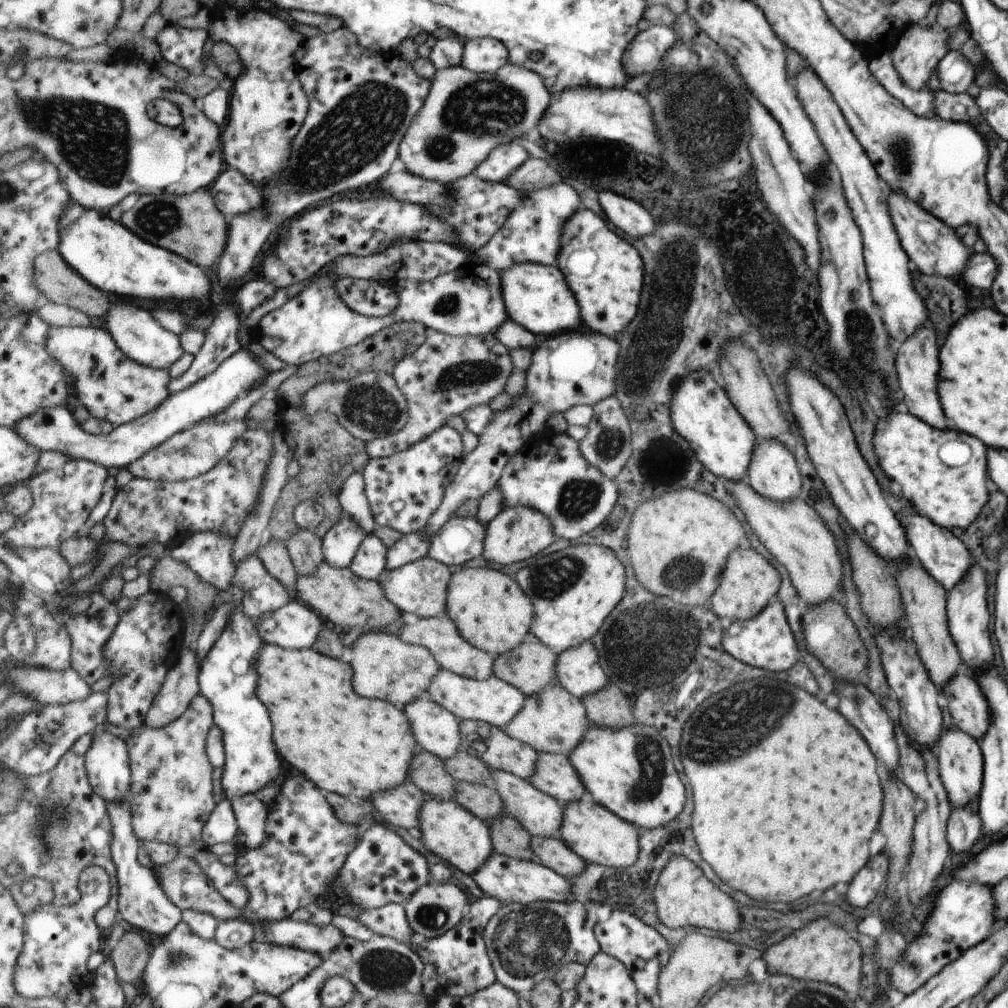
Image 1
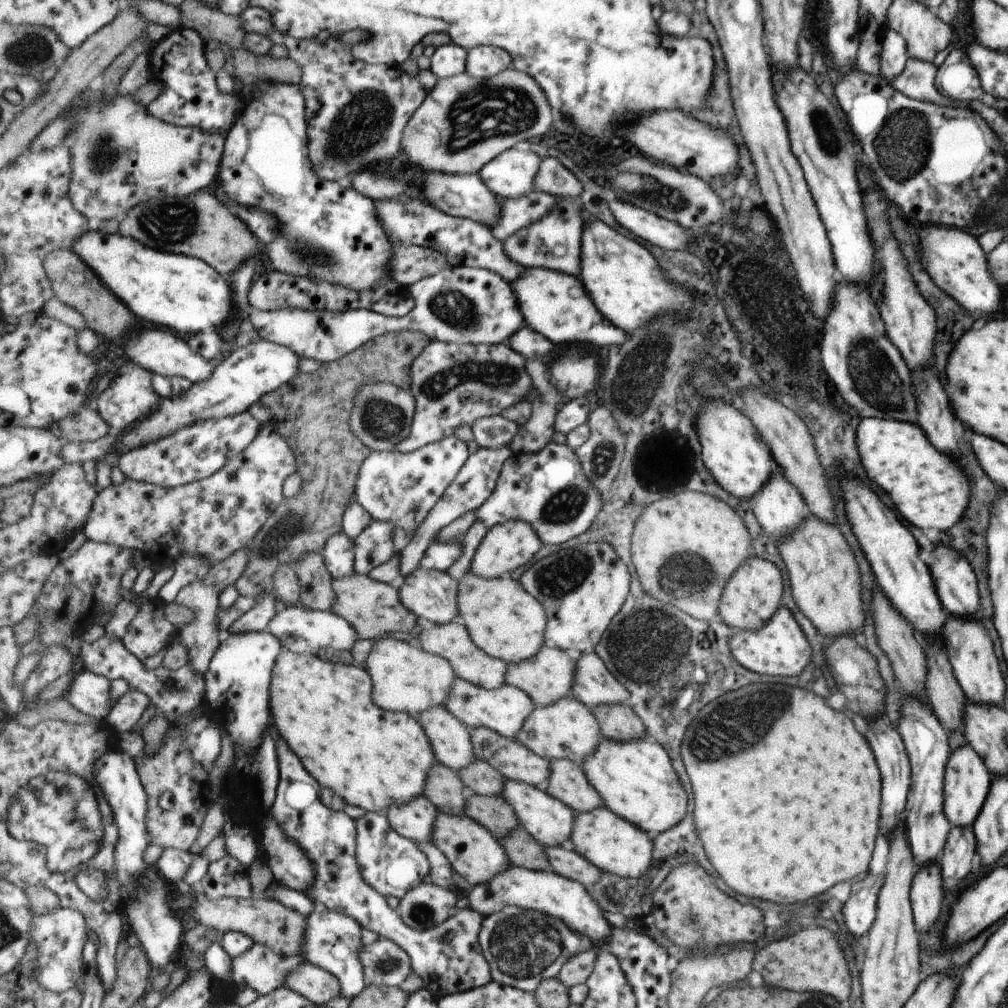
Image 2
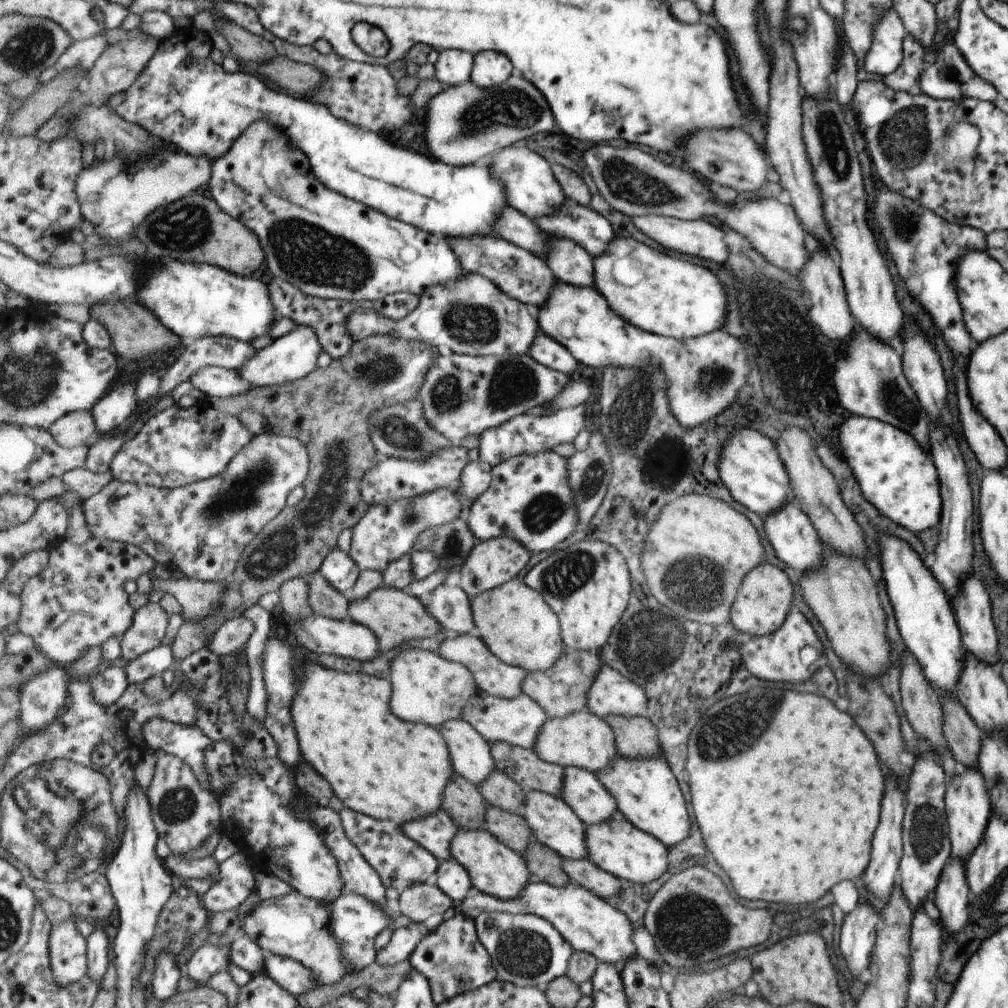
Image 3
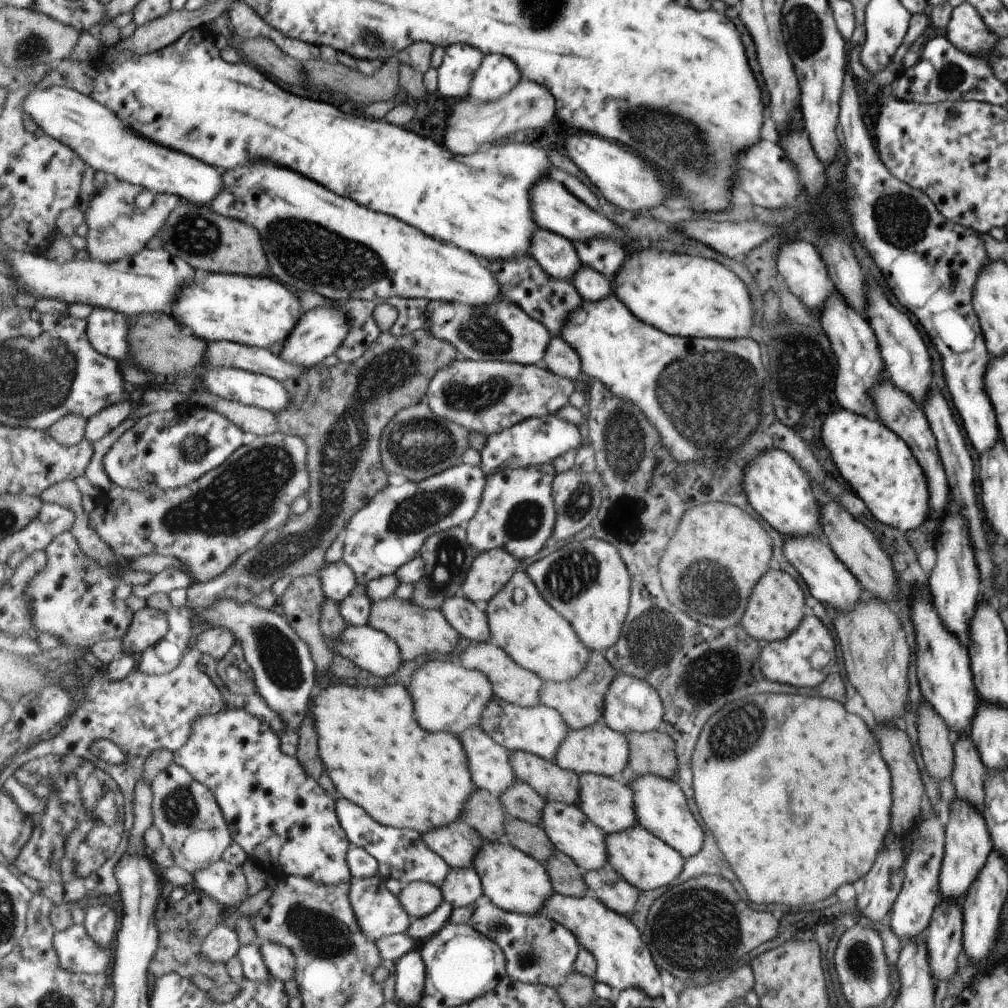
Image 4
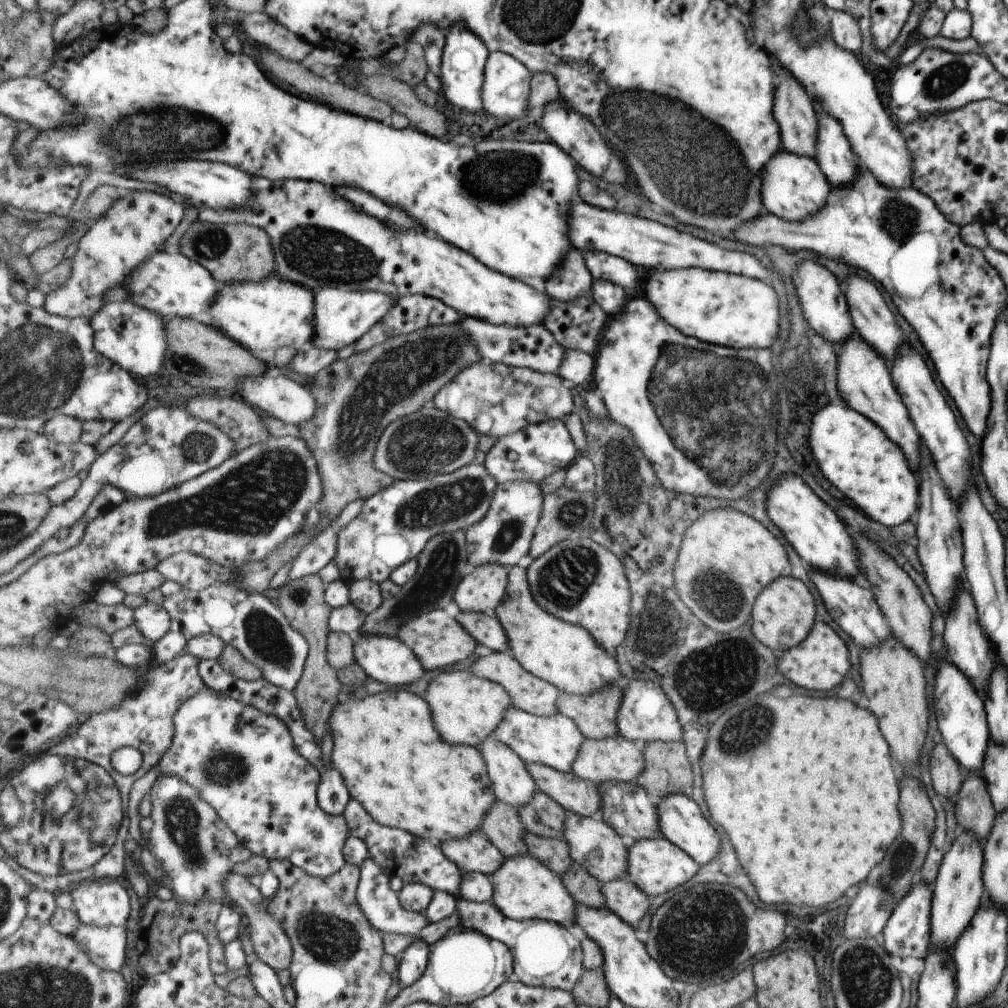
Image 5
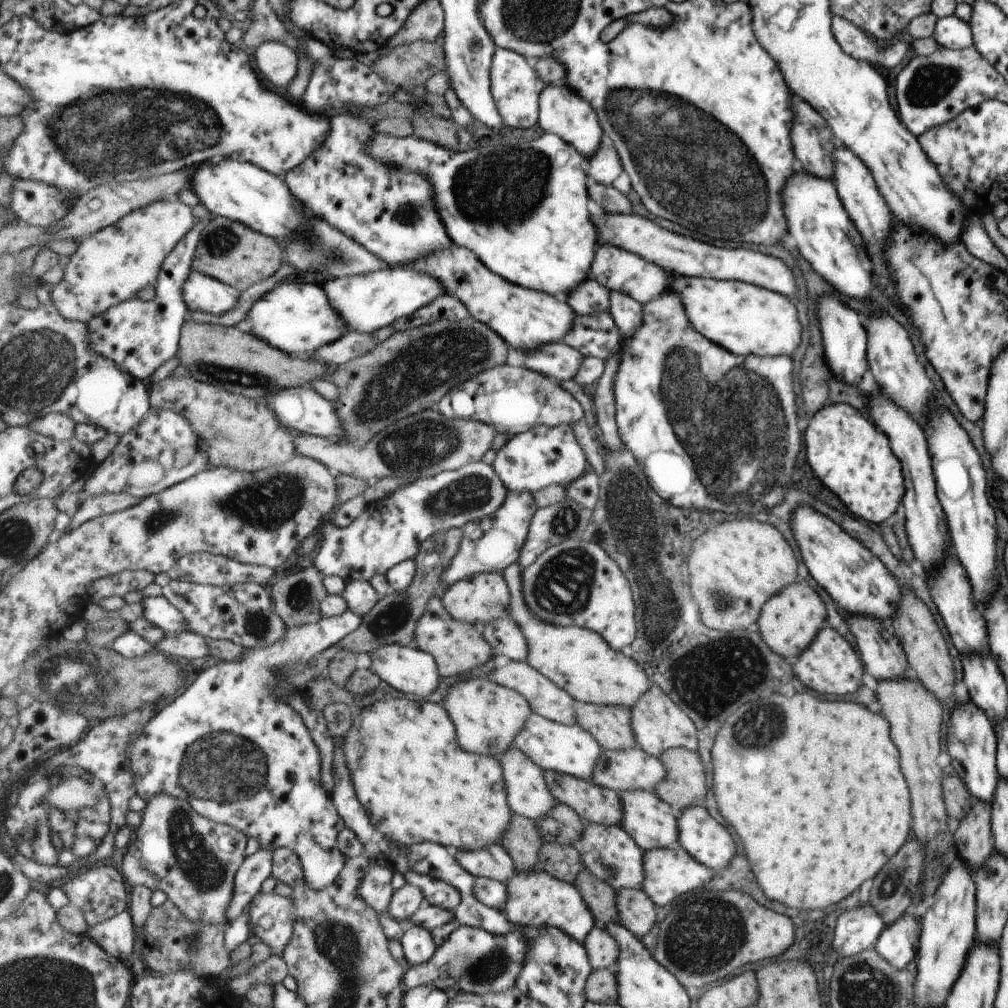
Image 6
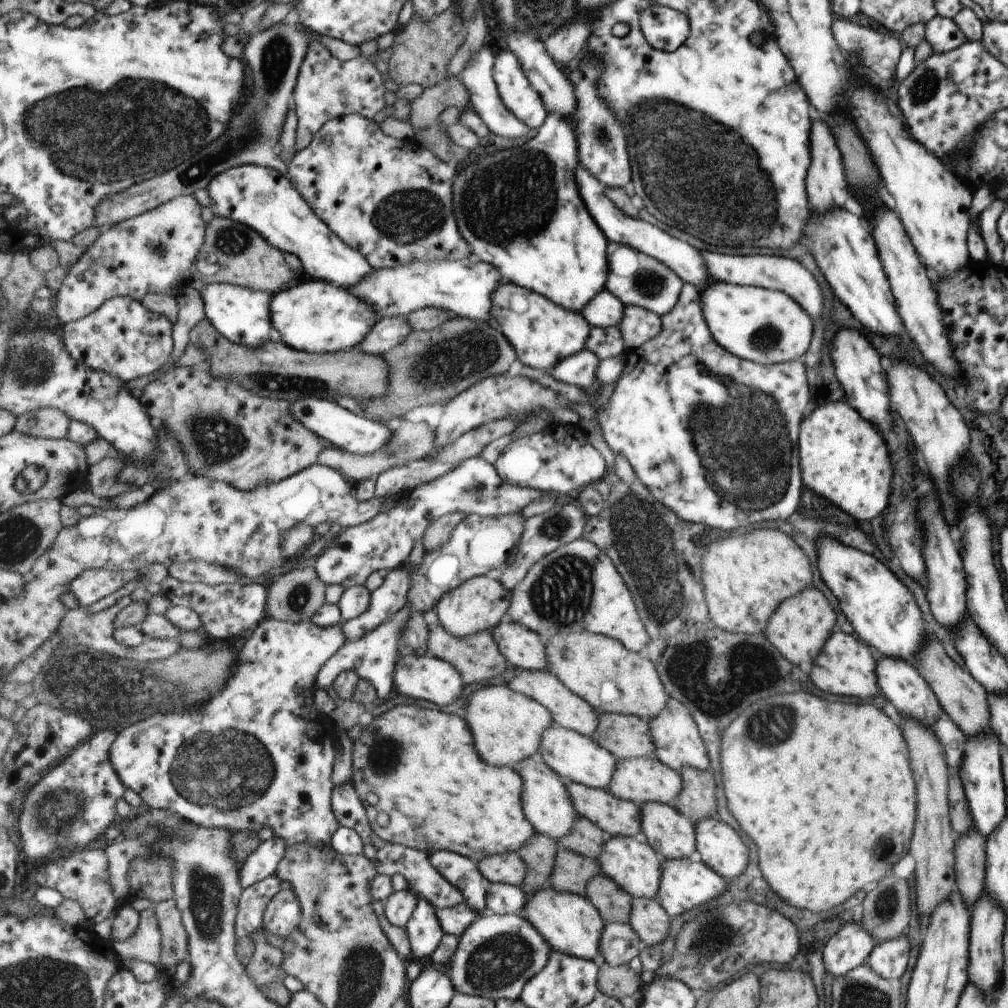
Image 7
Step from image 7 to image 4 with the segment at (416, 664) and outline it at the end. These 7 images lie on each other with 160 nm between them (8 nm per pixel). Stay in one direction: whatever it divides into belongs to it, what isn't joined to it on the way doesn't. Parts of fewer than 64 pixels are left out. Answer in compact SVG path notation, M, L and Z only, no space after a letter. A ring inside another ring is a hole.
M347 626L339 640L331 640L328 647L335 654L349 658L362 671L389 679L405 662L399 644L385 632L371 626Z

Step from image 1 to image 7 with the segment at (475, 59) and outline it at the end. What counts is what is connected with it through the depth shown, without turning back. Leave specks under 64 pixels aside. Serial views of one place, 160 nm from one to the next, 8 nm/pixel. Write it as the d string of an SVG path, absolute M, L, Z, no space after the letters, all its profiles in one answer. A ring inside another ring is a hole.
M509 48L496 54L494 79L505 106L529 128L539 130L548 119L544 99L533 88L520 58Z

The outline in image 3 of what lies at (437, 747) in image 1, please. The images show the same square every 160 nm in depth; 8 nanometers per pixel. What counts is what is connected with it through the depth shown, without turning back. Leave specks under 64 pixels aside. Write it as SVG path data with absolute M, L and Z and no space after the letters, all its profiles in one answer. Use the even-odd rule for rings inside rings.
M451 719L438 729L447 741L456 773L479 785L497 770L490 742L472 724Z

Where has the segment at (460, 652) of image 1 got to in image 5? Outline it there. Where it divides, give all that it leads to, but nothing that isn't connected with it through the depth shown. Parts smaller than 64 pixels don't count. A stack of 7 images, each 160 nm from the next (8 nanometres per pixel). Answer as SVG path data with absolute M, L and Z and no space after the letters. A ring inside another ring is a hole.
M493 651L489 656L474 659L472 665L471 670L477 677L501 684L511 694L514 707L545 717L560 713L558 704L562 691L555 684L542 680L525 669L524 665L510 652Z

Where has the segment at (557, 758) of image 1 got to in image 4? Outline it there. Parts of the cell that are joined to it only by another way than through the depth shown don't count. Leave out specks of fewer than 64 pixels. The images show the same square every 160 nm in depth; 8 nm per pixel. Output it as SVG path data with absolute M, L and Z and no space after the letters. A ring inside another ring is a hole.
M583 774L581 776L581 796L577 804L593 824L597 824L607 835L625 832L629 828L639 826L637 818L635 790L630 784L621 784L617 780L598 774Z

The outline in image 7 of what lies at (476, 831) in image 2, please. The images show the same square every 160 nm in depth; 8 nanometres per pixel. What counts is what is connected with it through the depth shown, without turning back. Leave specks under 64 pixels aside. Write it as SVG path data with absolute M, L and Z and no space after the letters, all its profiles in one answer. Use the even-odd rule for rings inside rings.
M545 886L528 898L524 906L525 918L546 938L553 950L599 963L602 961L600 940L606 922L601 916L600 909L587 896Z

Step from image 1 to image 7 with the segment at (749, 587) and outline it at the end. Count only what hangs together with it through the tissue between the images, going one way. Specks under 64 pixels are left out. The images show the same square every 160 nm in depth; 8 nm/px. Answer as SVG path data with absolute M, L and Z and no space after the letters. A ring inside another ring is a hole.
M813 586L804 588L796 595L789 596L775 608L764 627L763 633L769 644L779 650L781 656L785 657L791 664L799 664L803 660L812 660L821 650L821 646L831 632L831 626L835 624L835 614L829 608L827 599L823 593Z

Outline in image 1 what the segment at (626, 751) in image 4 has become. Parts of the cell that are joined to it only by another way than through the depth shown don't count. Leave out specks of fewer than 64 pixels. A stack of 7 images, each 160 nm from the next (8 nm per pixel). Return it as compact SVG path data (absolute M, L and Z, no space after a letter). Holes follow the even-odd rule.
M559 682L544 688L539 694L528 696L524 707L504 729L509 736L530 744L538 753L570 756L592 724L584 701L570 693Z

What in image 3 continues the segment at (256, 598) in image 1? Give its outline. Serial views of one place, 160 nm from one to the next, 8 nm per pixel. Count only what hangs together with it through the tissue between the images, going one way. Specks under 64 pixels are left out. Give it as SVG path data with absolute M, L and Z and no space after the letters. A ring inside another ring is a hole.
M240 616L237 619L228 620L212 636L208 649L219 657L235 654L245 649L249 636L255 632L253 620Z

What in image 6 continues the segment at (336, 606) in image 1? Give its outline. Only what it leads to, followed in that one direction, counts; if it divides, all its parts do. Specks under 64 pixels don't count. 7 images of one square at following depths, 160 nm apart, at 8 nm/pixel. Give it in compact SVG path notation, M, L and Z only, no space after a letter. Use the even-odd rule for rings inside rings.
M441 596L430 601L425 614L419 620L414 645L436 658L441 676L465 674L471 668L481 666L491 658L492 645L489 644L488 640L485 640L481 628L457 620L447 610Z

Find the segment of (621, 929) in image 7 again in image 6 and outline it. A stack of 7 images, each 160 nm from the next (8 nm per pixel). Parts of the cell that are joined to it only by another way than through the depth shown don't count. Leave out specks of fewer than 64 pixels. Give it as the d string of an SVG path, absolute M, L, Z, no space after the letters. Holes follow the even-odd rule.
M600 924L586 936L584 947L595 969L616 970L620 953L619 944L604 928L601 928Z

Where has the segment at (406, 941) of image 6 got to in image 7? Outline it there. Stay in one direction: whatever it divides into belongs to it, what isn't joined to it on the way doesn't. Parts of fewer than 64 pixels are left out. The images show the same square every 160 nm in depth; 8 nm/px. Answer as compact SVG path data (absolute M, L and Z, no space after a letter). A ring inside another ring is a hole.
M418 895L416 911L405 928L411 946L410 958L429 960L440 947L445 932L437 918L436 910L434 904Z

